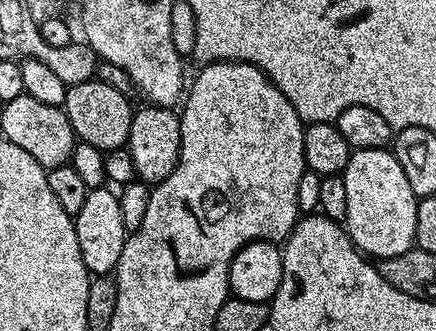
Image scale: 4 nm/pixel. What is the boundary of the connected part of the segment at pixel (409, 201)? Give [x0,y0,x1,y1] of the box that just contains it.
[340,148,419,258]

